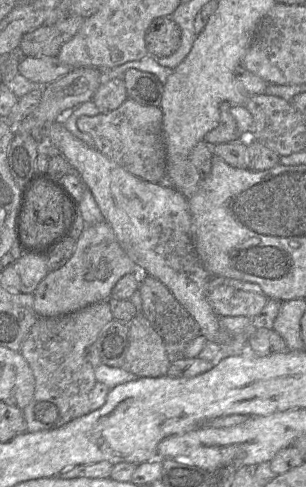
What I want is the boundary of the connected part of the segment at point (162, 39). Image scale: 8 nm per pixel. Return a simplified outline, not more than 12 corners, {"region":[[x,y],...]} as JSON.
{"region":[[171,16],[146,30],[153,57],[170,56],[181,44],[181,28]]}

